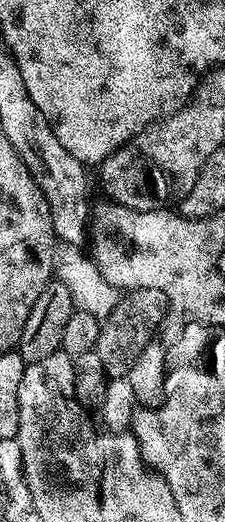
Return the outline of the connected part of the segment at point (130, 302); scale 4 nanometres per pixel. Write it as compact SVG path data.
M129 289L110 311L107 319L100 322L100 334L94 352L102 359L102 367L109 378L127 377L130 367L142 355L142 351L157 336L160 324L168 317L168 300L160 289Z

